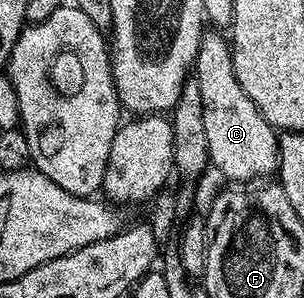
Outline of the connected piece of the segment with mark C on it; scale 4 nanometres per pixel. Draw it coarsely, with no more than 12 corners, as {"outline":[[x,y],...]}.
{"outline":[[220,31],[200,41],[208,159],[232,183],[280,167],[280,138],[234,75]]}

